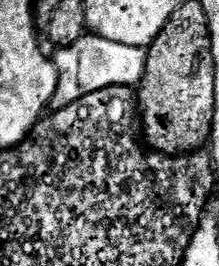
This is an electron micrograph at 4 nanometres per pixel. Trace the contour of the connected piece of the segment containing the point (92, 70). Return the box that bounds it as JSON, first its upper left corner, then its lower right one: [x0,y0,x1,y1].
[52,33,148,108]

